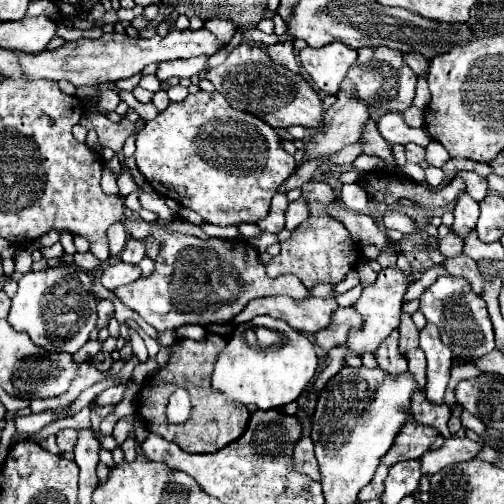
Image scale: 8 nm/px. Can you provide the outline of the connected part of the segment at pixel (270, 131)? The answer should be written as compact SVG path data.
M198 92L198 94L190 94L186 100L182 102L170 102L170 106L160 112L154 120L146 122L146 126L138 132L136 136L136 164L138 164L138 170L142 172L142 176L148 180L148 184L158 192L162 194L164 198L172 198L176 200L178 204L186 206L186 208L192 208L194 212L198 212L206 222L210 224L218 224L218 226L230 226L230 224L242 224L242 222L250 222L250 224L256 224L258 220L262 220L264 216L268 216L268 208L270 208L270 200L272 196L280 190L282 182L294 172L296 168L296 162L294 162L294 156L290 156L282 144L280 144L280 136L274 128L270 128L268 124L264 124L260 118L256 116L248 116L248 112L240 112L240 110L234 110L230 108L230 104L224 100L224 96L220 96L220 92L214 92L214 94L206 94L206 92Z

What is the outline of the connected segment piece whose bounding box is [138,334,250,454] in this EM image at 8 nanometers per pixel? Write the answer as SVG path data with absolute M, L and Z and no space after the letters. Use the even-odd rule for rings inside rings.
M208 334L206 340L176 340L174 342L174 348L172 348L172 356L168 360L168 364L164 368L160 368L152 378L148 378L138 394L138 410L140 414L146 418L146 428L150 432L158 432L162 438L170 440L170 442L176 442L184 452L190 452L190 454L208 454L208 452L216 452L220 448L224 448L226 444L234 442L244 430L246 430L246 424L248 424L248 418L250 418L250 412L246 406L242 404L228 404L224 400L224 396L220 396L220 392L216 392L210 384L210 374L212 374L212 368L214 368L214 362L216 362L216 356L224 350L224 346L228 344L228 340L224 336L218 336L218 334ZM178 386L184 386L190 390L190 396L192 396L192 416L188 422L184 422L182 426L172 426L166 422L166 404L168 404L168 398L170 394L178 388Z

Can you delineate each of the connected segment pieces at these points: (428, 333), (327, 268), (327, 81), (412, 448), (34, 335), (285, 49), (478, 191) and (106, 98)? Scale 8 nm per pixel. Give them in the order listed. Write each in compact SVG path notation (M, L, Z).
M428 324L420 332L420 348L426 354L428 368L426 368L426 388L424 394L432 404L444 404L444 392L450 380L452 368L452 352L446 344L442 344L438 328Z
M306 182L302 186L304 198L308 198L310 204L310 218L302 222L294 232L292 238L282 242L282 250L278 256L272 258L272 262L266 266L266 272L270 278L282 276L282 274L294 274L300 278L300 282L310 290L316 284L338 284L344 280L344 276L358 264L360 250L358 244L350 238L350 232L336 220L328 218L326 204L334 202L334 190L324 182Z
M338 42L322 48L306 46L300 52L300 64L320 92L336 94L340 90L340 82L348 74L348 68L356 62L356 56L356 50Z
M408 420L408 424L404 424L404 428L398 432L392 448L388 450L388 454L384 456L384 460L380 460L386 466L392 466L396 462L402 460L412 460L412 458L420 458L420 454L424 454L428 450L428 446L436 440L438 430L432 426L422 426L416 420Z
M54 266L42 272L30 270L18 280L18 292L12 298L8 322L22 332L28 332L34 344L46 352L78 352L98 320L96 298L92 292L92 278L88 272L76 272L76 266Z
M278 42L278 44L268 46L268 56L270 56L274 62L284 64L284 66L290 68L292 72L300 72L298 62L296 62L296 56L294 56L292 42Z
M460 171L457 173L458 176L464 178L466 182L466 192L474 198L474 200L482 200L488 192L488 184L486 184L486 178L480 178L474 171Z
M106 88L106 90L100 94L100 98L98 98L98 106L100 106L102 110L106 110L106 112L112 112L112 110L118 106L118 102L120 102L118 92L116 92L116 90L110 90L110 88Z

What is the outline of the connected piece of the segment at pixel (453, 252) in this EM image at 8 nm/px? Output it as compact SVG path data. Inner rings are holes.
M452 230L438 241L438 249L445 257L459 256L463 253L463 240Z

